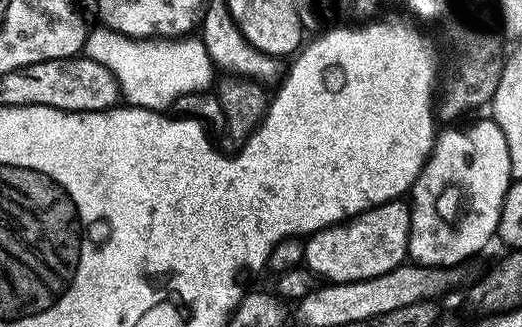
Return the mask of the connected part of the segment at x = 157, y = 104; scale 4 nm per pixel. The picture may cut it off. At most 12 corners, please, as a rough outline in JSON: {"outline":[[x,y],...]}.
{"outline":[[102,25],[86,58],[130,106],[163,111],[217,75],[202,38]]}

